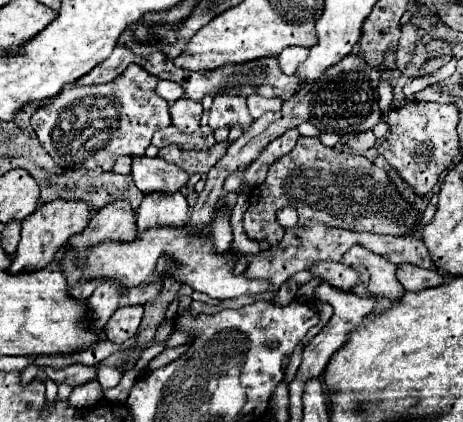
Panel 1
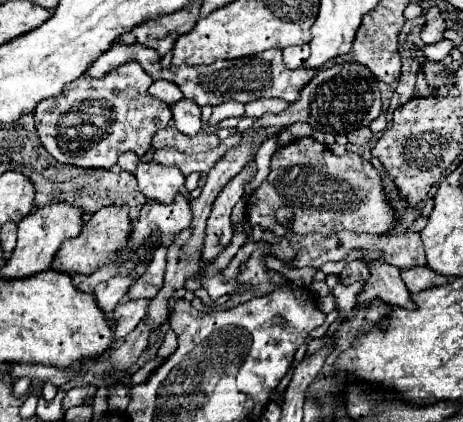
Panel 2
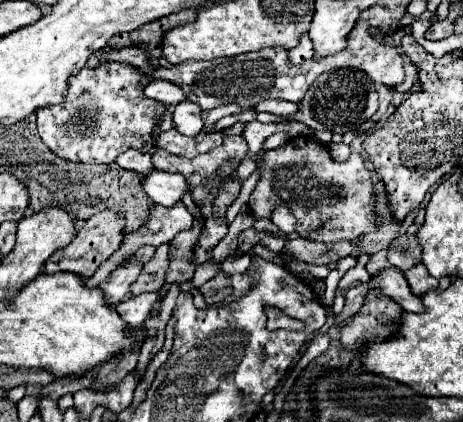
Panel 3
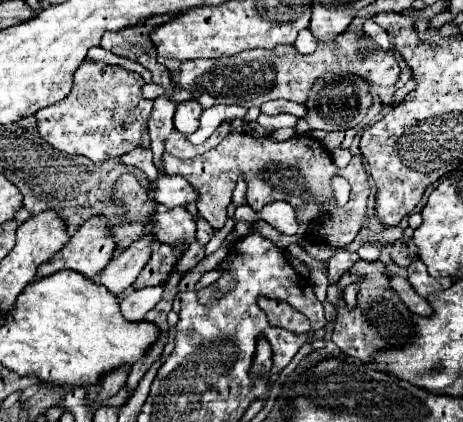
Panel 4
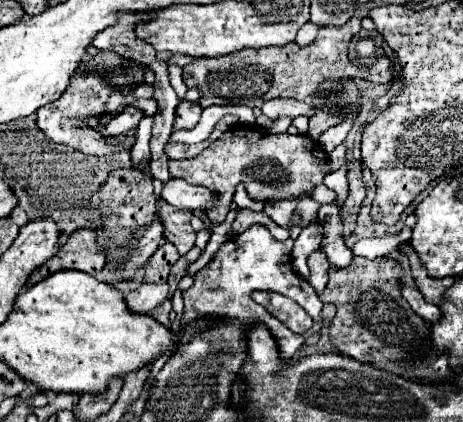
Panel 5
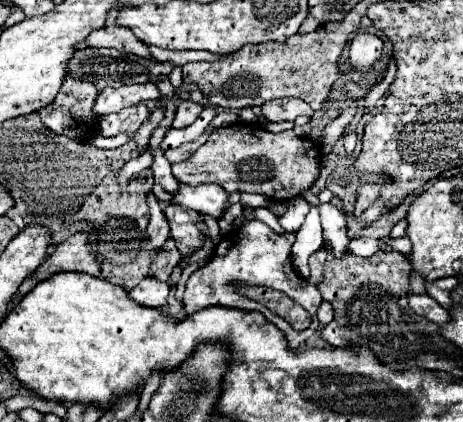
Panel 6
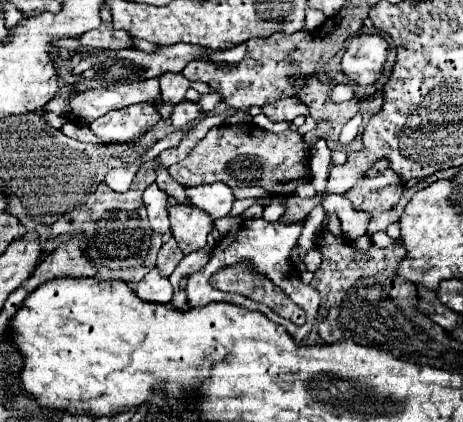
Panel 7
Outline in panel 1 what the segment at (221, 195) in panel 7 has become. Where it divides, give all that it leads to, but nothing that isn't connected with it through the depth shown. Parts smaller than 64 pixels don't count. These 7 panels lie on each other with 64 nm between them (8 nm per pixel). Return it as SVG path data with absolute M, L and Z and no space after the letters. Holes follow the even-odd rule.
M134 156L132 158L132 178L138 190L148 192L166 192L174 194L184 186L184 170L176 164L168 164L160 158Z

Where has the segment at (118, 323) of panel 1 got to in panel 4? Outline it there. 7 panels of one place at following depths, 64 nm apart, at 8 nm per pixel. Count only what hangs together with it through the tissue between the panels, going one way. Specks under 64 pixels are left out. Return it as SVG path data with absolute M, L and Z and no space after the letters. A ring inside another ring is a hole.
M156 286L156 288L140 288L140 290L132 290L132 294L128 294L120 308L126 320L144 320L146 312L152 310L160 298L162 298L164 286Z

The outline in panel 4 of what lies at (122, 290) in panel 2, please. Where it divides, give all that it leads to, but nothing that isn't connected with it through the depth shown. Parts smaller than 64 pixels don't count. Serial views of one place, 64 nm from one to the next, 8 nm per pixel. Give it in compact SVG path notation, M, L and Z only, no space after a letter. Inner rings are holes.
M142 234L118 258L114 256L110 260L110 264L100 274L100 284L104 284L114 294L120 294L128 286L132 286L136 276L142 272L142 268L150 260L152 244L156 244L154 236Z

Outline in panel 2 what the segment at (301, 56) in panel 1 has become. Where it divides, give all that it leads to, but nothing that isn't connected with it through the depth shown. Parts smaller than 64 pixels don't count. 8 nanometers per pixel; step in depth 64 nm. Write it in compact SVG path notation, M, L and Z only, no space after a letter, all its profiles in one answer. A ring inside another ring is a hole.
M300 44L292 48L284 48L284 64L288 68L300 68L310 56L310 44Z

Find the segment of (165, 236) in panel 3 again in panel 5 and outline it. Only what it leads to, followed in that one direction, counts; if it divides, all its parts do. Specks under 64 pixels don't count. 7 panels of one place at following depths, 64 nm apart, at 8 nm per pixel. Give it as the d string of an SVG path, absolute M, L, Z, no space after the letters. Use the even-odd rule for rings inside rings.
M162 204L158 212L160 212L160 218L162 218L164 228L166 228L164 230L166 240L176 244L180 254L186 254L194 246L194 242L196 242L196 232L190 226L192 212L174 208L170 204Z

